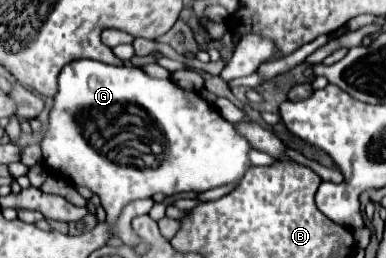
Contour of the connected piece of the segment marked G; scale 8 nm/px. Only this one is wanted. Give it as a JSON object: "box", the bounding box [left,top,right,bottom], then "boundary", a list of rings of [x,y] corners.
{"box":[42,60,250,226],"boundary":[[[74,60],[62,68],[50,124],[42,140],[44,166],[52,174],[88,186],[98,194],[110,226],[116,224],[120,210],[132,200],[152,198],[156,192],[172,196],[240,182],[248,170],[248,152],[250,144],[196,92],[182,90],[170,78],[150,78],[136,66],[110,66],[94,60]]]}

